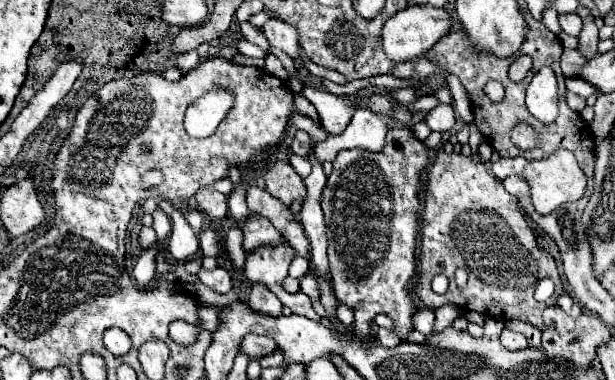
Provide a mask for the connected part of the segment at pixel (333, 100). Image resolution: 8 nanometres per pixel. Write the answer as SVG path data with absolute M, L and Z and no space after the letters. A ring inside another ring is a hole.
M311 86L301 92L319 112L323 128L327 134L341 134L347 128L347 122L353 116L353 106L359 98L341 98L331 92L319 92Z

